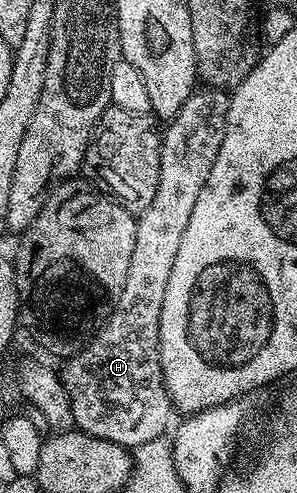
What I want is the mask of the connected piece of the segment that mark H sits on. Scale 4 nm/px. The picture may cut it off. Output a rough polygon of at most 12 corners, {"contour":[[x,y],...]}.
{"contour":[[201,86],[160,136],[126,285],[58,374],[79,430],[134,449],[172,398],[158,321],[230,95]]}

